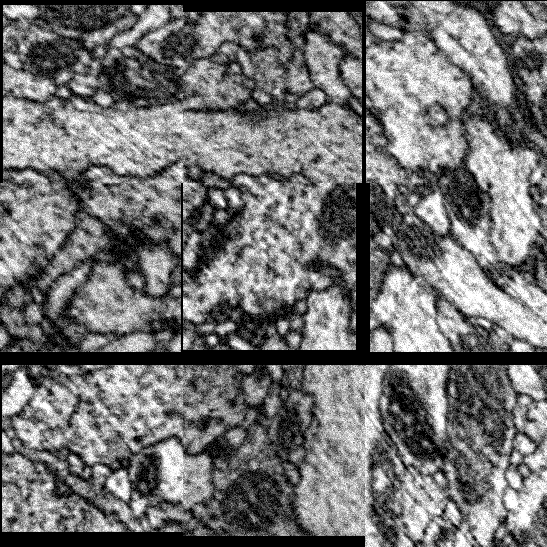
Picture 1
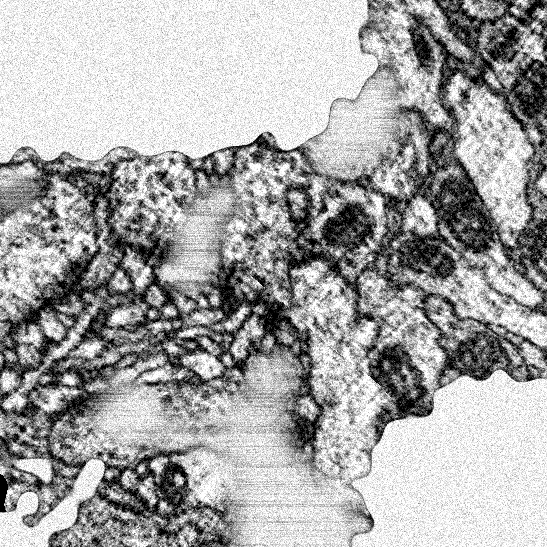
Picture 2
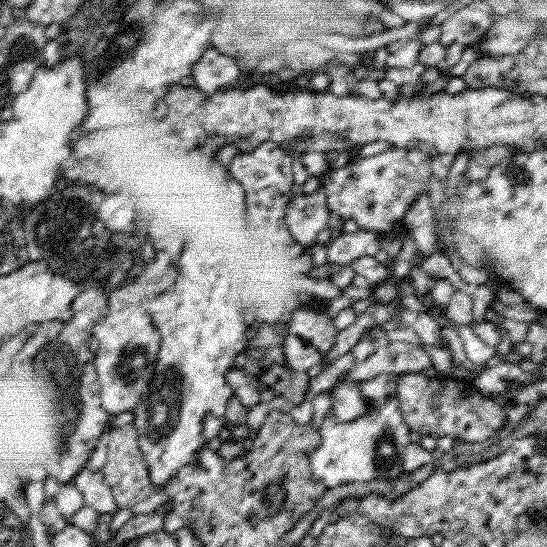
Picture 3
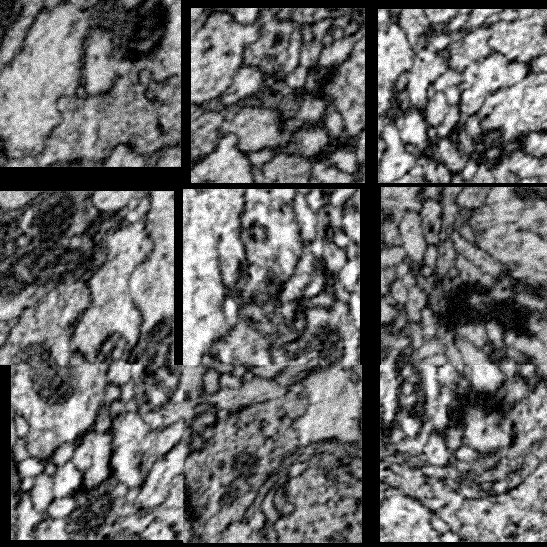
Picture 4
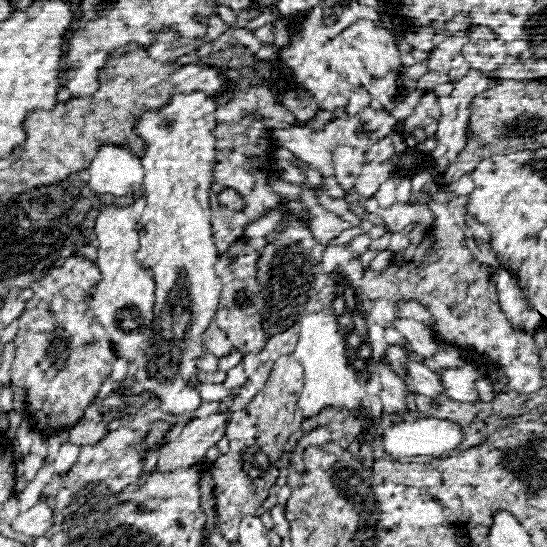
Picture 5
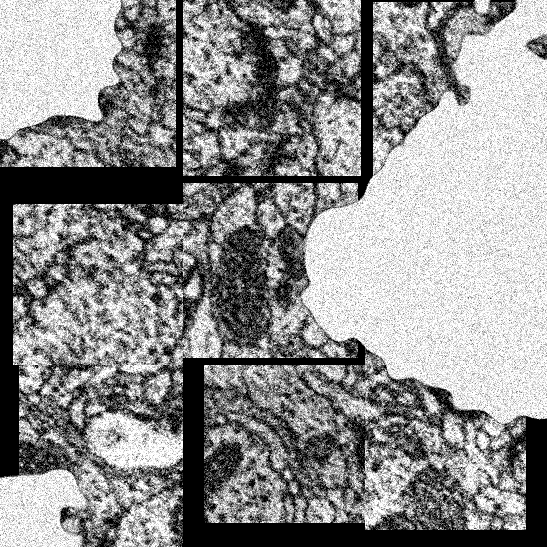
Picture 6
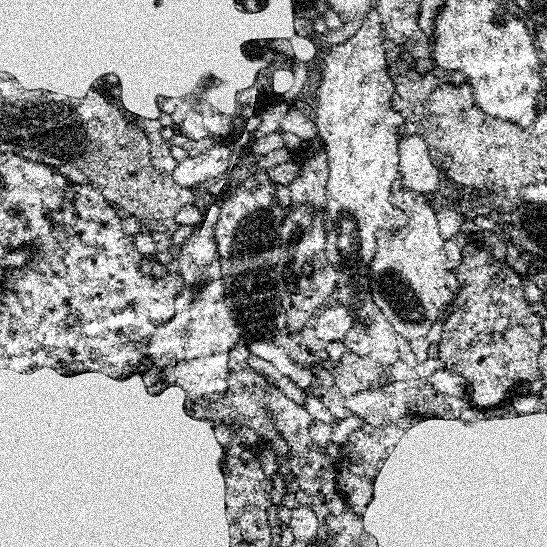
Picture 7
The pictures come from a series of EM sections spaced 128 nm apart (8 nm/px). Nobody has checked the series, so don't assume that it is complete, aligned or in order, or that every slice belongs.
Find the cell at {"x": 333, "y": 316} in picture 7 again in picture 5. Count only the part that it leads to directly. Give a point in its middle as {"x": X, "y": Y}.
{"x": 215, "y": 342}

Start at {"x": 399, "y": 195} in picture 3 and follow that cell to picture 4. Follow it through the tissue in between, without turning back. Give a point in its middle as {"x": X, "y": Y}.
{"x": 404, "y": 193}

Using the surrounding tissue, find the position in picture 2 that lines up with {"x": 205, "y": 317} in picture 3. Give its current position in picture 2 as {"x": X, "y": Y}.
{"x": 326, "y": 305}

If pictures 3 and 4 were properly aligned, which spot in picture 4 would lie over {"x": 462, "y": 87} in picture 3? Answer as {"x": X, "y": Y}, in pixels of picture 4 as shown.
{"x": 476, "y": 115}

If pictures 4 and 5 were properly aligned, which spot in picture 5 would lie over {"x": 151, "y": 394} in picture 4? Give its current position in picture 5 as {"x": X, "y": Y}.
{"x": 155, "y": 395}

